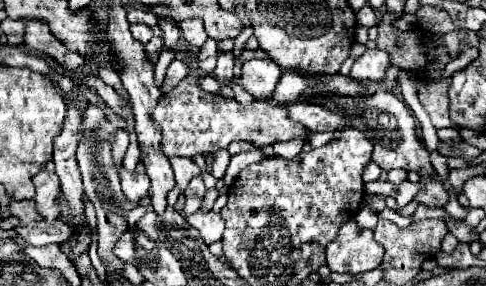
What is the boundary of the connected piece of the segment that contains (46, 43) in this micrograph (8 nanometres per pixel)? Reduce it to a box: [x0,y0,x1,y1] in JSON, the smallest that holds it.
[25,19,85,69]

